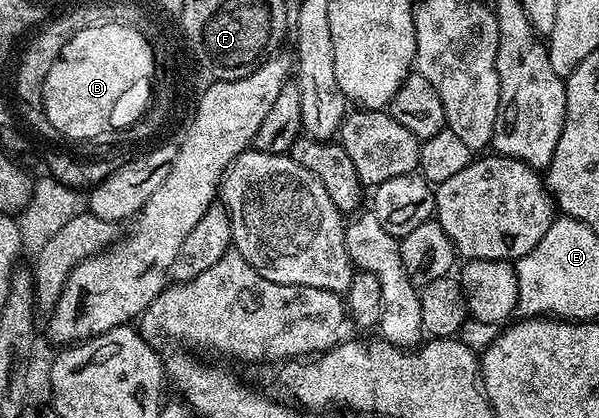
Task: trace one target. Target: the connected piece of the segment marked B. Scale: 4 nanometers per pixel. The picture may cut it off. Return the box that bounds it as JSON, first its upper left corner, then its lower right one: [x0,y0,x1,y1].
[44,24,150,138]

